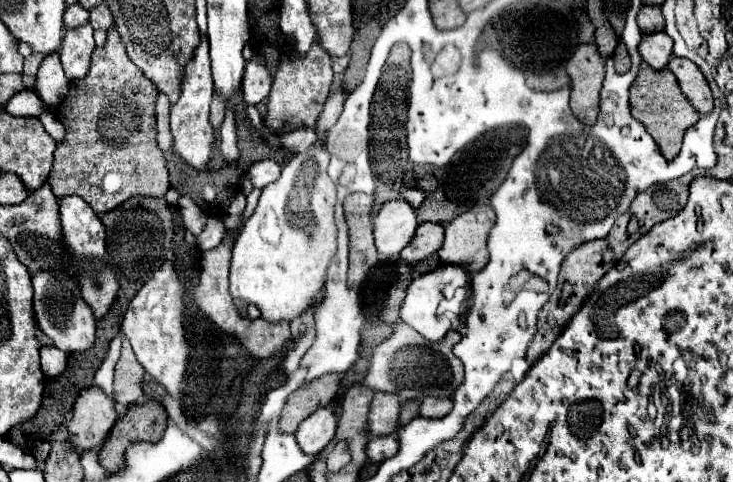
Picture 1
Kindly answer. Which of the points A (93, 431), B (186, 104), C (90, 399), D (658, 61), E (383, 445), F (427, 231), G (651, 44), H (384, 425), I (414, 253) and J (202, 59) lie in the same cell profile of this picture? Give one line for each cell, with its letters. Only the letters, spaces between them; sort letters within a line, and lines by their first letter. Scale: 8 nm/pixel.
A C
B J
D G
E
F I
H

